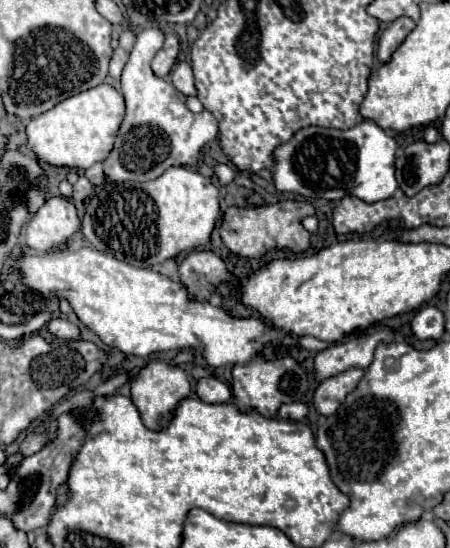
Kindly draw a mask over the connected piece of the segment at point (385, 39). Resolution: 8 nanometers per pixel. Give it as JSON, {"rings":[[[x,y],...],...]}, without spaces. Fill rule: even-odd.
{"rings":[[[398,17],[396,21],[392,21],[380,35],[378,41],[378,59],[380,63],[386,63],[390,59],[390,55],[394,53],[394,49],[406,39],[406,35],[416,27],[414,19],[410,17]]]}

